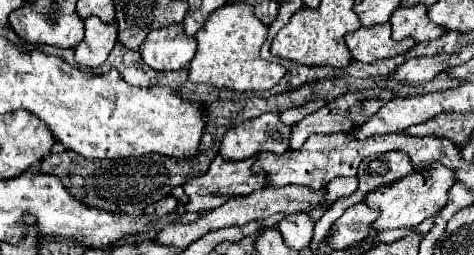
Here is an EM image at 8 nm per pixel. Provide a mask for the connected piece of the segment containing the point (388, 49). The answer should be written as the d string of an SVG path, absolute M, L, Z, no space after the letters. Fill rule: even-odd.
M388 22L376 24L372 28L358 28L356 32L348 34L344 40L346 40L346 46L348 46L352 58L360 60L360 62L374 62L374 60L382 60L382 58L392 58L392 56L398 56L398 54L412 50L412 46L416 44L412 38L396 42L390 34Z

